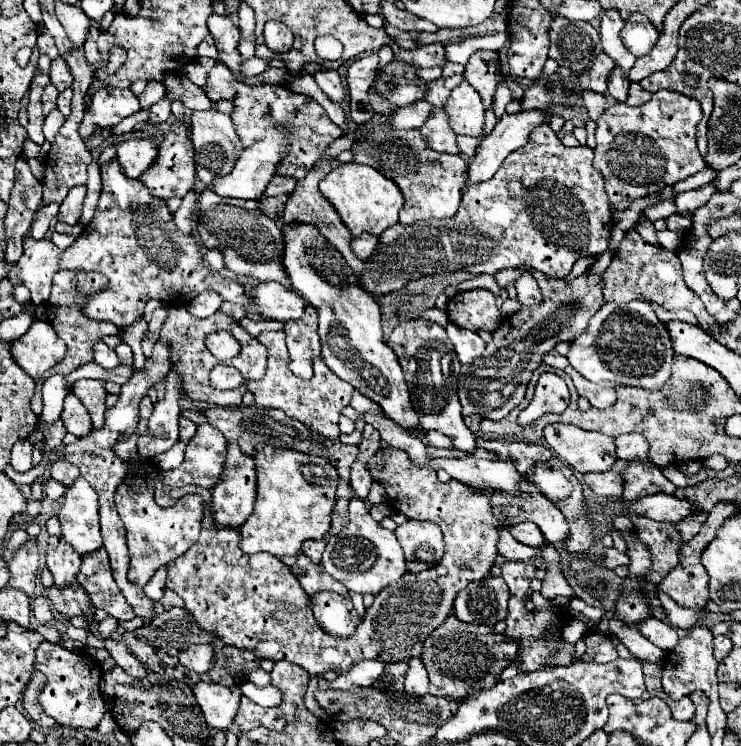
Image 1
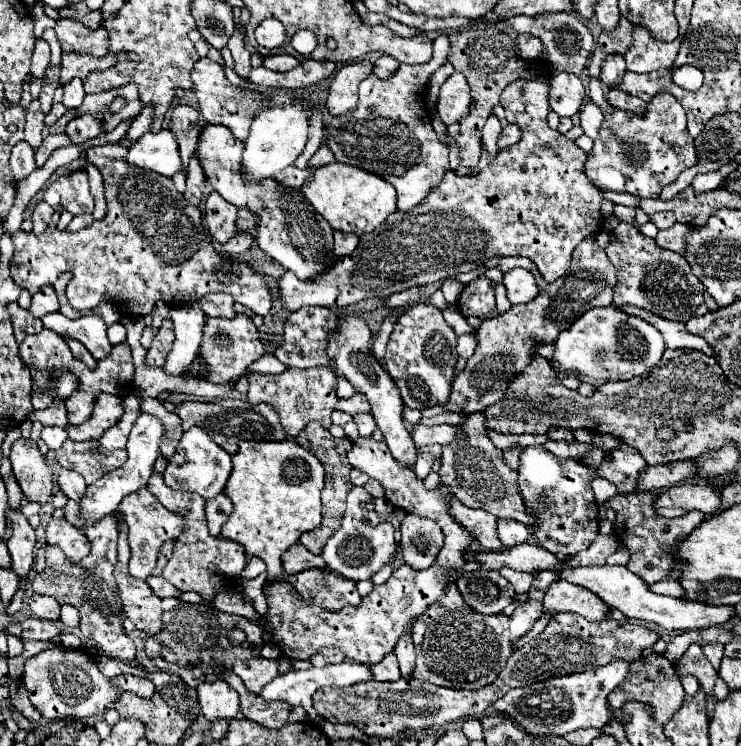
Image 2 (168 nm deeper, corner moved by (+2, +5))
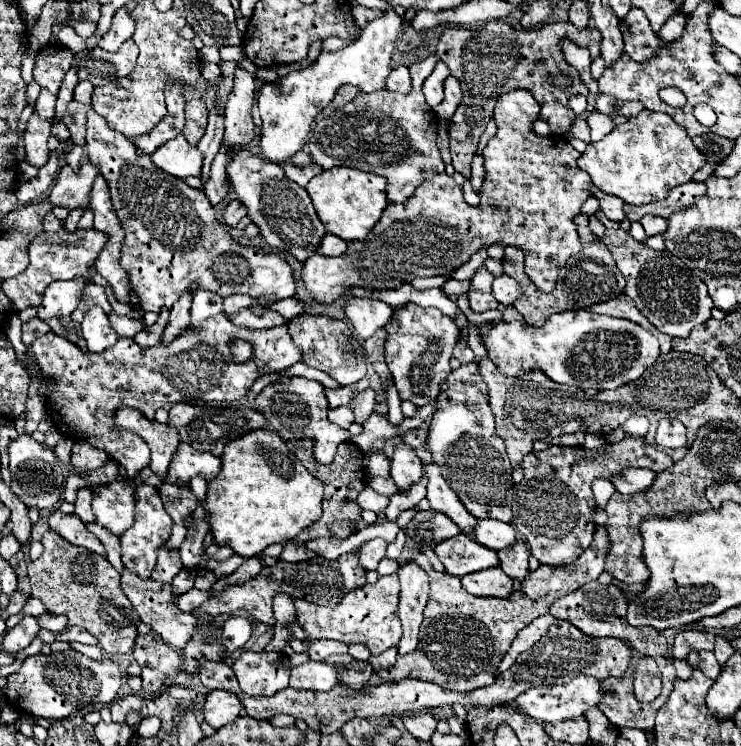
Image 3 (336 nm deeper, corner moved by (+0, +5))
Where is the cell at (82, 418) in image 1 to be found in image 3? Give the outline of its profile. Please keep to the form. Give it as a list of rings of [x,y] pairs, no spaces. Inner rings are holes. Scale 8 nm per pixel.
[[[223,313],[209,317],[199,327],[189,327],[171,345],[159,343],[149,349],[139,349],[133,339],[119,339],[103,353],[83,353],[71,341],[55,333],[45,333],[33,341],[31,349],[39,349],[37,363],[55,381],[45,405],[57,431],[69,439],[83,439],[103,449],[127,469],[129,477],[139,475],[149,465],[149,447],[137,433],[115,427],[113,419],[117,409],[131,407],[141,411],[145,419],[155,421],[155,411],[169,403],[235,401],[249,393],[261,373],[277,373],[301,361],[301,351],[293,345],[287,325],[251,331],[233,325]],[[237,339],[251,343],[253,357],[249,361],[233,361],[231,343]]]

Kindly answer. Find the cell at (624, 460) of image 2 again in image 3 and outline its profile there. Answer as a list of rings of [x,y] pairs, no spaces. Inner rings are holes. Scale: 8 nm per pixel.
[[[627,435],[623,441],[619,443],[605,443],[599,449],[585,449],[585,447],[561,447],[561,445],[549,445],[545,451],[539,453],[529,453],[527,457],[523,457],[523,481],[515,487],[515,495],[513,495],[513,525],[515,529],[527,539],[531,555],[545,563],[545,565],[571,565],[593,541],[593,533],[595,533],[595,501],[591,497],[591,483],[597,477],[609,479],[613,473],[621,473],[627,467],[645,467],[651,469],[655,473],[667,471],[675,461],[667,455],[657,451],[655,447],[647,445],[647,441],[643,437],[633,437]]]

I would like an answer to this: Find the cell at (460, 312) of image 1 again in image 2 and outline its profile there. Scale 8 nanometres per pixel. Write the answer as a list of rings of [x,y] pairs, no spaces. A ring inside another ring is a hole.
[[[479,277],[475,281],[471,281],[469,285],[465,285],[459,301],[457,301],[459,311],[465,317],[487,317],[491,313],[497,311],[495,307],[495,291],[491,287],[491,283],[485,277]]]

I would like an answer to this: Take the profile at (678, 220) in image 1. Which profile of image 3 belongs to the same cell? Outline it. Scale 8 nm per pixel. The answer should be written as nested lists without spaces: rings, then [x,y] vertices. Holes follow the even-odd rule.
[[[655,215],[641,217],[641,219],[639,219],[639,223],[643,225],[643,229],[645,229],[647,237],[661,235],[661,233],[665,233],[665,229],[667,229],[667,219],[663,219],[663,217],[655,217]]]

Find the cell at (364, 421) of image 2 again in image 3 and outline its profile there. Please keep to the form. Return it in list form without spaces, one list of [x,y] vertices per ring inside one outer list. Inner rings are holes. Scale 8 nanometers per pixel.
[[[369,387],[363,393],[355,395],[351,401],[351,409],[355,413],[355,421],[363,423],[371,413],[373,413],[373,405],[375,405],[375,391]]]

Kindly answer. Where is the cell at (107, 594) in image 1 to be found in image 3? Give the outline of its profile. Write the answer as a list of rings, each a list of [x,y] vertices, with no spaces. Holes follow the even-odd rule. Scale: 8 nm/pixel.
[[[129,481],[101,485],[97,493],[93,493],[93,513],[97,517],[95,521],[111,529],[117,537],[129,529],[135,515],[133,507],[135,487]]]

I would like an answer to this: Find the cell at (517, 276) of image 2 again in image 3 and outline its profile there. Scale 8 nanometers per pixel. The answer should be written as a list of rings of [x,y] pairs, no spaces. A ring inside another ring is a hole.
[[[509,275],[495,277],[495,281],[493,281],[493,297],[501,305],[513,305],[513,301],[519,297],[519,283]]]

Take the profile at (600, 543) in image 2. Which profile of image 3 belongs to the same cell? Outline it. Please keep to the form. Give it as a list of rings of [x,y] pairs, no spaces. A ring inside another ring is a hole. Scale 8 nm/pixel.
[[[597,527],[593,543],[585,549],[585,553],[577,561],[563,567],[539,565],[537,571],[531,571],[527,575],[521,584],[521,589],[513,591],[505,599],[473,597],[463,589],[459,577],[447,577],[445,573],[435,571],[431,567],[431,561],[423,553],[409,551],[409,555],[403,555],[399,559],[399,565],[415,563],[427,569],[431,583],[431,597],[425,607],[425,619],[419,631],[419,645],[413,653],[399,655],[395,665],[387,669],[379,669],[377,675],[383,681],[403,681],[403,679],[429,681],[451,691],[473,691],[495,683],[495,669],[503,659],[503,655],[507,653],[515,635],[523,627],[527,627],[533,619],[549,613],[553,601],[597,579],[603,573],[603,559],[607,557],[607,545],[609,541],[605,527]]]

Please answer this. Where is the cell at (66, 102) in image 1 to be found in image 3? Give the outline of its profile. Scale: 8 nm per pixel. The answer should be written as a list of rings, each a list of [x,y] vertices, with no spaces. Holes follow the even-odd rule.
[[[79,81],[79,85],[75,87],[75,101],[91,105],[91,93],[93,93],[91,81]]]

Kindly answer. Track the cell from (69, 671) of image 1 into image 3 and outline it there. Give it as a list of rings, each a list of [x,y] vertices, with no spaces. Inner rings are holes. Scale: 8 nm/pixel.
[[[67,649],[63,653],[51,653],[51,655],[39,653],[39,655],[27,657],[21,669],[7,677],[7,687],[3,689],[3,693],[9,705],[15,707],[17,711],[33,717],[57,721],[57,719],[69,717],[73,711],[83,709],[89,703],[109,705],[111,701],[115,701],[121,681],[123,681],[123,675],[111,659],[103,657],[95,661],[85,657],[79,651]]]

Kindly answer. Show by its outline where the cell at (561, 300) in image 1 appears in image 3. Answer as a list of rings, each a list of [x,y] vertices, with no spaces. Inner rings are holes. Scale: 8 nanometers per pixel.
[[[577,227],[579,233],[579,241],[583,245],[583,251],[577,257],[569,259],[569,265],[563,267],[559,271],[559,279],[557,285],[551,293],[543,293],[539,289],[535,289],[535,285],[527,279],[525,271],[523,271],[523,251],[519,247],[505,247],[505,257],[503,257],[503,269],[507,275],[515,277],[521,285],[521,297],[513,303],[513,307],[523,315],[523,319],[527,321],[527,325],[535,325],[541,327],[549,315],[559,313],[563,309],[581,309],[585,305],[591,303],[603,303],[609,299],[615,299],[623,293],[625,289],[625,279],[621,275],[621,271],[617,269],[609,249],[599,241],[599,237],[595,237],[589,227]]]

